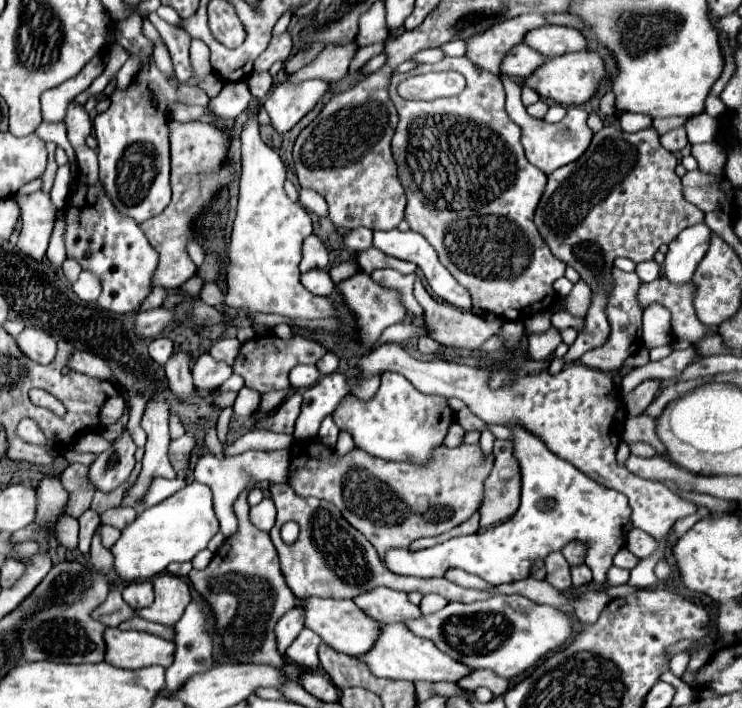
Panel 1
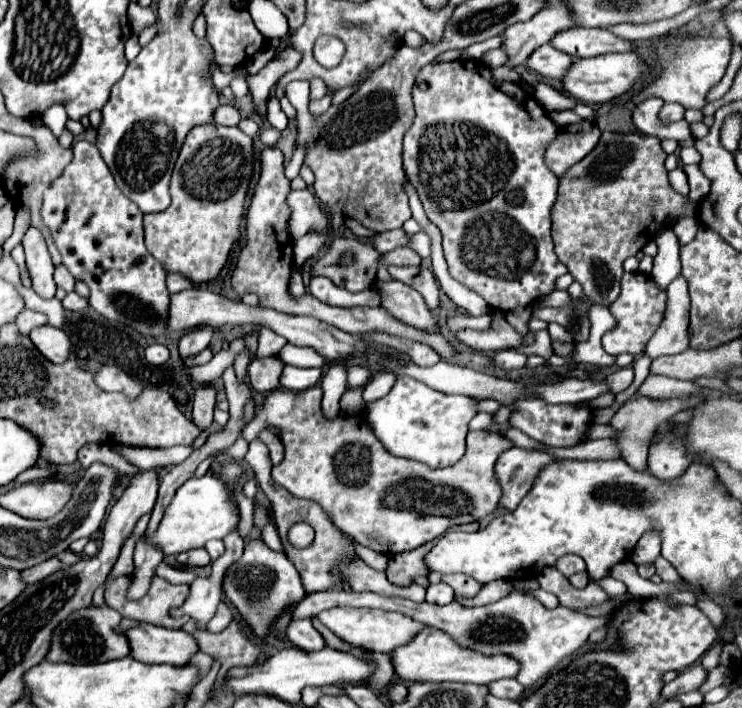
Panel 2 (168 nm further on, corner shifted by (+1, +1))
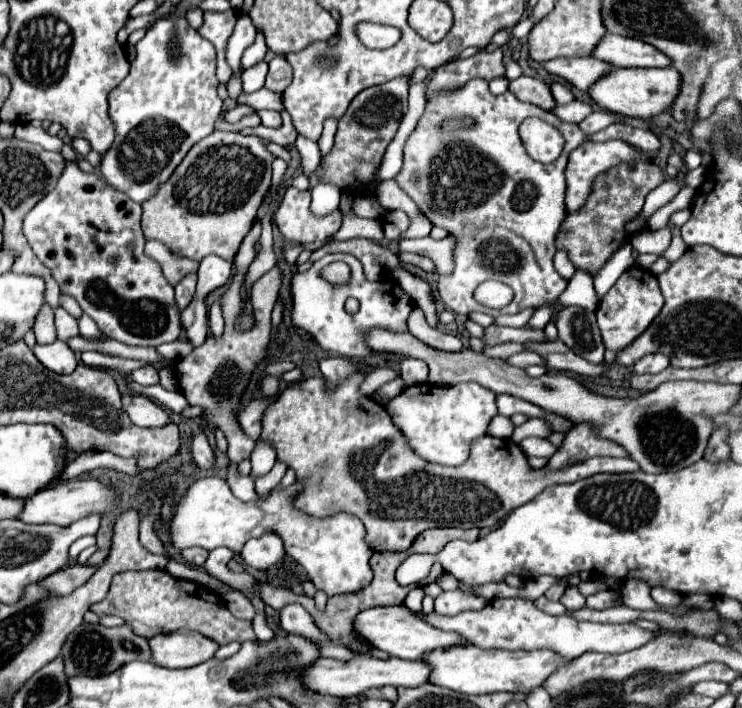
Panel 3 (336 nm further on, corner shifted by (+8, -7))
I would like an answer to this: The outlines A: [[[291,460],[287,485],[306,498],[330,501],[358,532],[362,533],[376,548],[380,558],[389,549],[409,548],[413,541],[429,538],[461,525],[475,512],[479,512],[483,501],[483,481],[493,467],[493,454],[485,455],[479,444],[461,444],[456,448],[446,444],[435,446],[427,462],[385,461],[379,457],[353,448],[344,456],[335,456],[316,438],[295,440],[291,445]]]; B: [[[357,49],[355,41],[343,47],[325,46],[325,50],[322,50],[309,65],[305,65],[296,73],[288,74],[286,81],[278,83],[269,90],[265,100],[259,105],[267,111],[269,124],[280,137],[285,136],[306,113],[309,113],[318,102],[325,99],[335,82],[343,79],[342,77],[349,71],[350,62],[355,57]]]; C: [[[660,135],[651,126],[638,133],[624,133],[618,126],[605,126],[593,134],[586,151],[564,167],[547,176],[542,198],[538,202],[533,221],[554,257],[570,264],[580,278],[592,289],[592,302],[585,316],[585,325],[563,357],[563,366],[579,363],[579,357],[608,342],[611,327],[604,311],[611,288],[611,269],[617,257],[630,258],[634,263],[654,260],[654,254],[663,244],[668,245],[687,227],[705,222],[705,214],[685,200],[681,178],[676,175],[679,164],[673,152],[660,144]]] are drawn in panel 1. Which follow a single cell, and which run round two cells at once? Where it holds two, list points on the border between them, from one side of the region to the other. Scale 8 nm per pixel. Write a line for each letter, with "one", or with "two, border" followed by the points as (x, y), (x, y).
A: one
B: two, border (287, 80), (297, 83), (309, 78), (322, 78), (331, 85)
C: one

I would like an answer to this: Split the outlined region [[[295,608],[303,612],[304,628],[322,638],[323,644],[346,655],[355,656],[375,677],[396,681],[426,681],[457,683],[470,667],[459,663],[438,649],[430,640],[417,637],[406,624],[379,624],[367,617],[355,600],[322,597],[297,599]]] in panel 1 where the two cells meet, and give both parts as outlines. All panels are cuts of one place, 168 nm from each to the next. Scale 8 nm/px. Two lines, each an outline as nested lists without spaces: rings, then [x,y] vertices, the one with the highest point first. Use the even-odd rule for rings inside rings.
[[[322,597],[297,599],[295,608],[303,612],[304,628],[311,629],[322,638],[323,644],[350,656],[363,655],[374,646],[381,624],[367,617],[355,604],[355,600],[337,600]]]
[[[381,624],[374,646],[367,653],[356,657],[375,677],[396,681],[457,683],[467,673],[471,673],[470,667],[446,655],[430,640],[411,633],[411,630],[406,628],[406,624]]]

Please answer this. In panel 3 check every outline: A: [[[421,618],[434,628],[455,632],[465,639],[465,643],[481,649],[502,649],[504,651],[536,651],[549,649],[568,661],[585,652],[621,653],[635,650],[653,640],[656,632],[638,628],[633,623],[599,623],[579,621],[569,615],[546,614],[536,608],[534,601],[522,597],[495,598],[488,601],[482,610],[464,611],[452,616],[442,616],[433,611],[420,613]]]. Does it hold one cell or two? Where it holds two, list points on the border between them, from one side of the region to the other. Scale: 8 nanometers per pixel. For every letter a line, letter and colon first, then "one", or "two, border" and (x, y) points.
A: one

